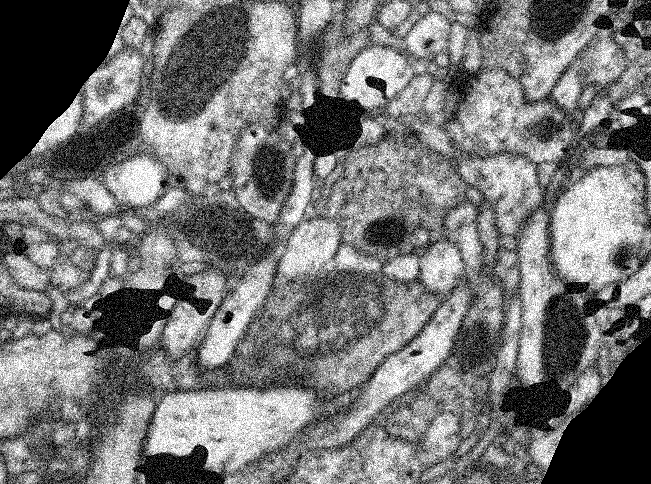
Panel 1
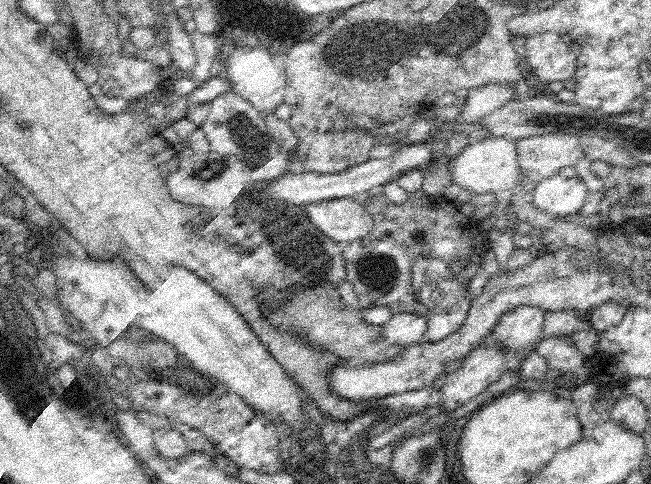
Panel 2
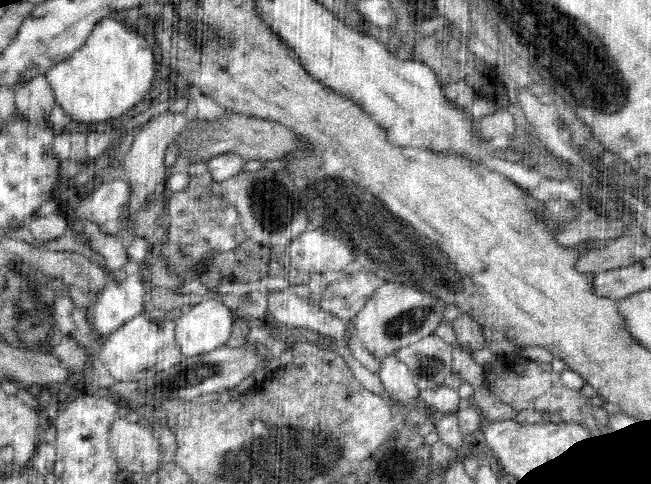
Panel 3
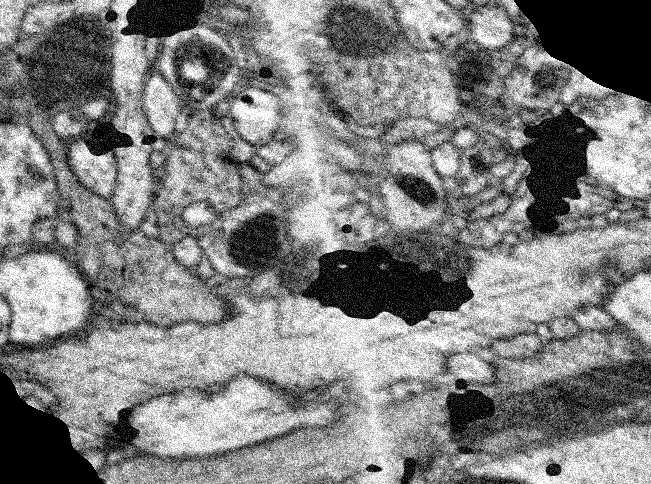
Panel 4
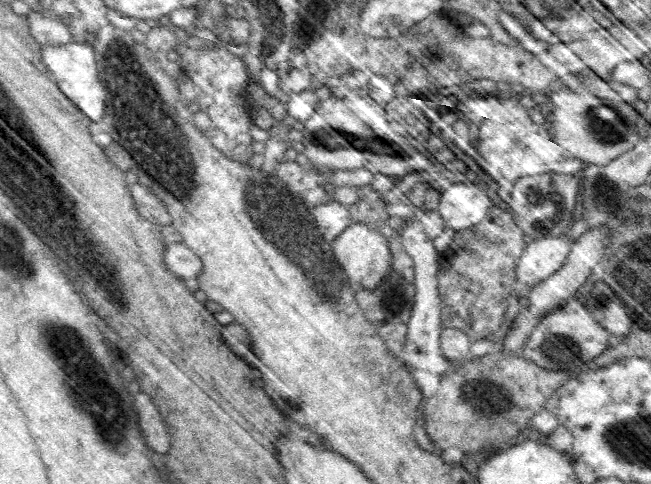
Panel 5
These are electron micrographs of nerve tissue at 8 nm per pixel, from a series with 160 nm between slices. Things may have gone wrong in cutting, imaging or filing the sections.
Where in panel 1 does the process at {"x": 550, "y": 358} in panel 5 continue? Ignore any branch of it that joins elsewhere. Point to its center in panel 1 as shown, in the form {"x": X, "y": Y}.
{"x": 509, "y": 184}

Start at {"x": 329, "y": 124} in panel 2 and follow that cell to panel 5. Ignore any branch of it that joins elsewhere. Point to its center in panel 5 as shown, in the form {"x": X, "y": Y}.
{"x": 422, "y": 351}

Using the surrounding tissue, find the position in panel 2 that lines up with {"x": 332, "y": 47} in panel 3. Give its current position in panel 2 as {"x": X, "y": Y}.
{"x": 292, "y": 418}

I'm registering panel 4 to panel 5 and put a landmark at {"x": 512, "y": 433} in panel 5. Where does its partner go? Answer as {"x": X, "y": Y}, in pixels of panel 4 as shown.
{"x": 72, "y": 268}

